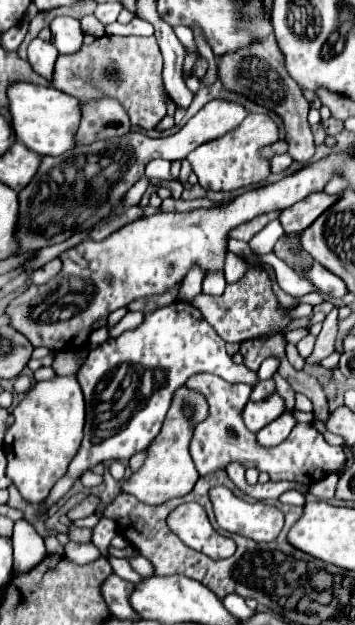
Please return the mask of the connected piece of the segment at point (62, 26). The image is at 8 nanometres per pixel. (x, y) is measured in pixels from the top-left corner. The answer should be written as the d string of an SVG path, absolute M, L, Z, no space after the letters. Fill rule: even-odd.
M56 17L50 23L52 43L56 45L58 53L76 53L82 47L84 33L80 29L80 21L72 17Z

